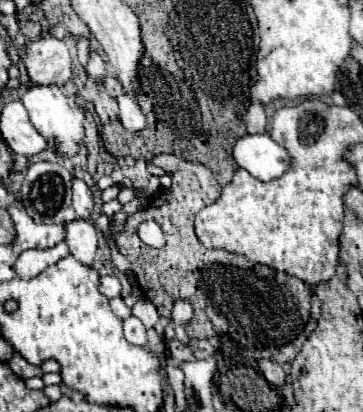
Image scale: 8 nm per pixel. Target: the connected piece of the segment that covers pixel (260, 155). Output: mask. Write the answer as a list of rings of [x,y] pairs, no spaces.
[[[267,132],[247,134],[239,138],[233,148],[233,156],[239,168],[245,168],[261,182],[269,182],[283,176],[283,172],[287,172],[291,166],[289,152],[279,146]]]

